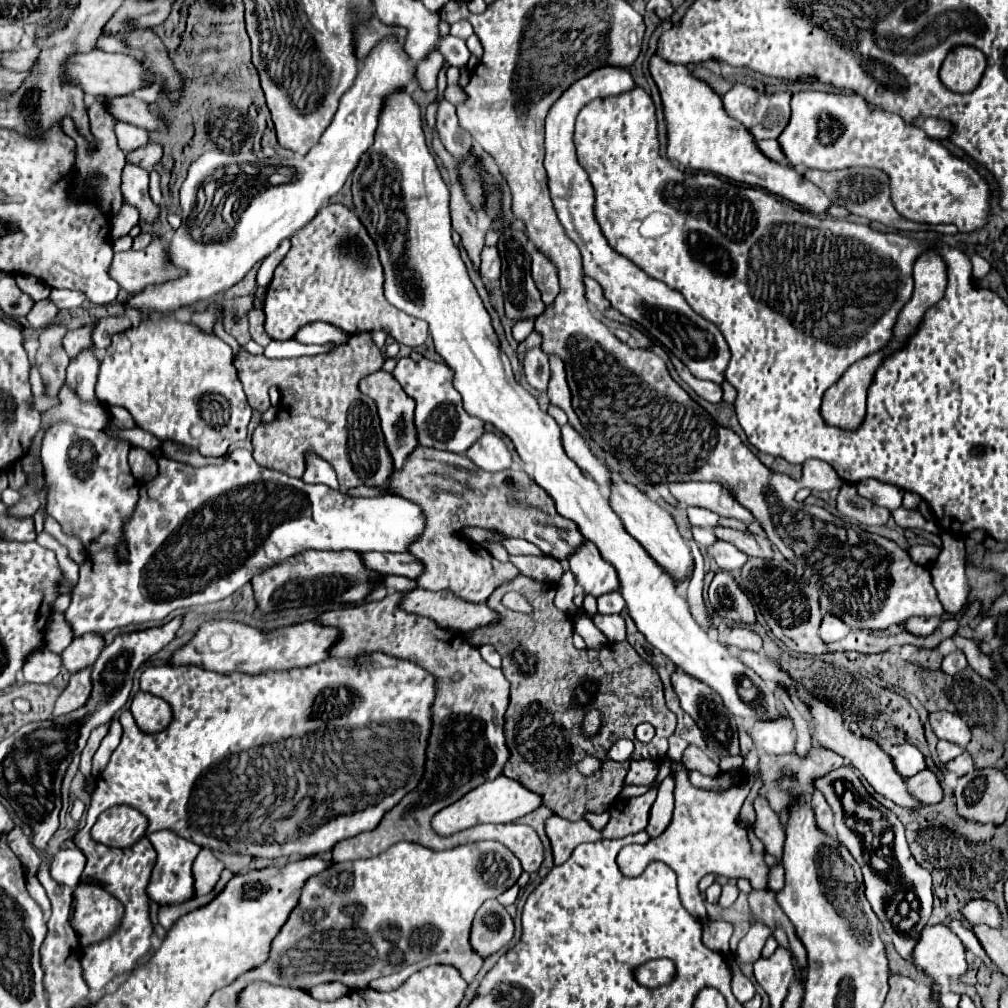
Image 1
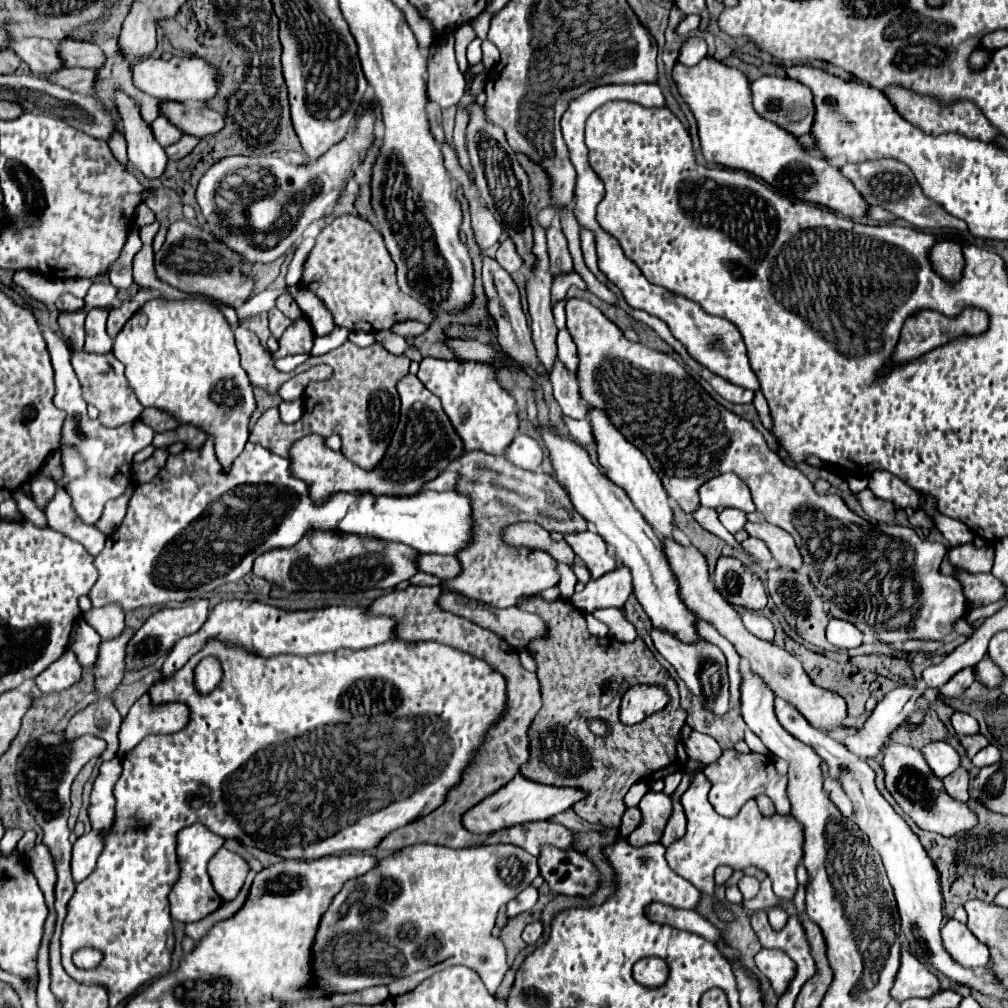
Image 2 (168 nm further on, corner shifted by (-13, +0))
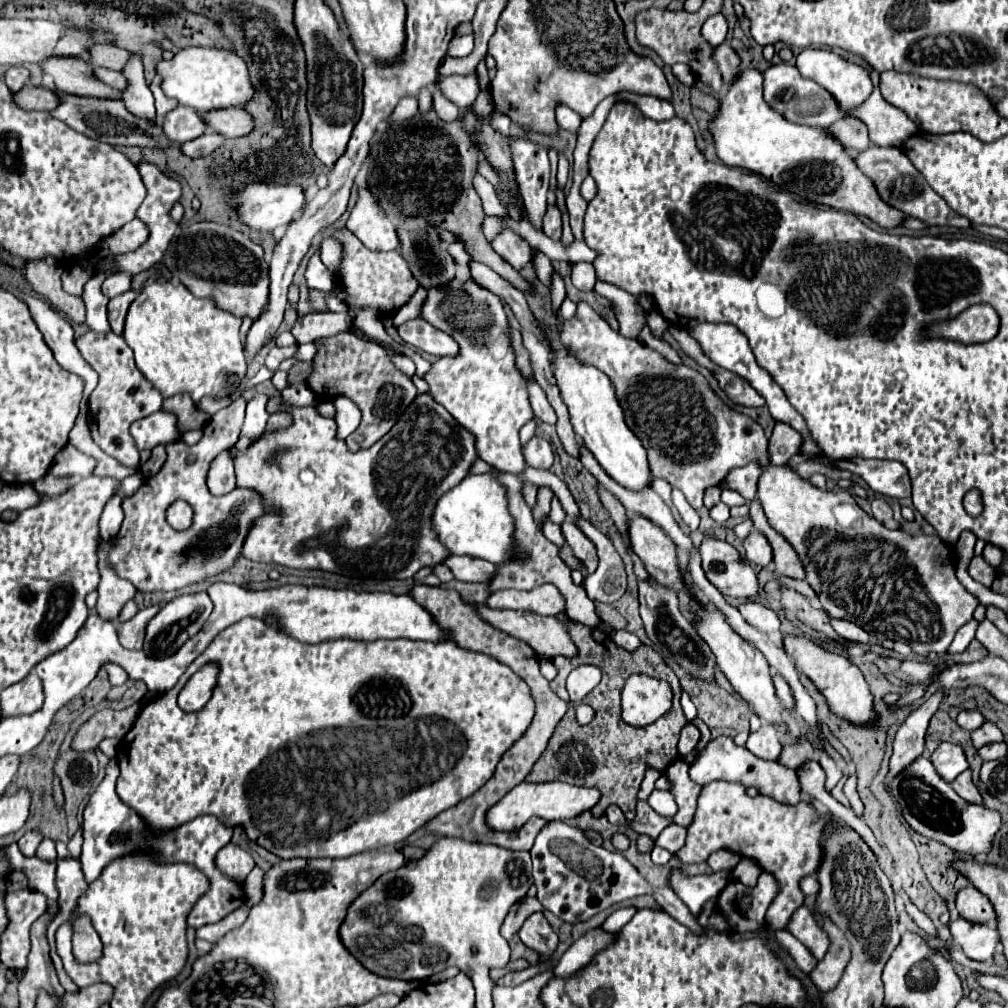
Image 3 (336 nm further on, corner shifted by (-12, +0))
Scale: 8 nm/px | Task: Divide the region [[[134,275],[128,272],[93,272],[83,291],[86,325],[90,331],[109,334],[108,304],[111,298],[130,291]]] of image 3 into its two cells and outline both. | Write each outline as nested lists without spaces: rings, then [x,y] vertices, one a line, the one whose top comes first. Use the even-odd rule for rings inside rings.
[[[93,272],[83,291],[82,299],[86,307],[86,325],[90,331],[109,334],[111,326],[108,320],[109,298],[101,291],[103,280],[108,273]]]
[[[109,272],[107,278],[103,280],[101,291],[110,300],[130,291],[133,287],[131,279],[134,279],[134,275],[128,272]]]

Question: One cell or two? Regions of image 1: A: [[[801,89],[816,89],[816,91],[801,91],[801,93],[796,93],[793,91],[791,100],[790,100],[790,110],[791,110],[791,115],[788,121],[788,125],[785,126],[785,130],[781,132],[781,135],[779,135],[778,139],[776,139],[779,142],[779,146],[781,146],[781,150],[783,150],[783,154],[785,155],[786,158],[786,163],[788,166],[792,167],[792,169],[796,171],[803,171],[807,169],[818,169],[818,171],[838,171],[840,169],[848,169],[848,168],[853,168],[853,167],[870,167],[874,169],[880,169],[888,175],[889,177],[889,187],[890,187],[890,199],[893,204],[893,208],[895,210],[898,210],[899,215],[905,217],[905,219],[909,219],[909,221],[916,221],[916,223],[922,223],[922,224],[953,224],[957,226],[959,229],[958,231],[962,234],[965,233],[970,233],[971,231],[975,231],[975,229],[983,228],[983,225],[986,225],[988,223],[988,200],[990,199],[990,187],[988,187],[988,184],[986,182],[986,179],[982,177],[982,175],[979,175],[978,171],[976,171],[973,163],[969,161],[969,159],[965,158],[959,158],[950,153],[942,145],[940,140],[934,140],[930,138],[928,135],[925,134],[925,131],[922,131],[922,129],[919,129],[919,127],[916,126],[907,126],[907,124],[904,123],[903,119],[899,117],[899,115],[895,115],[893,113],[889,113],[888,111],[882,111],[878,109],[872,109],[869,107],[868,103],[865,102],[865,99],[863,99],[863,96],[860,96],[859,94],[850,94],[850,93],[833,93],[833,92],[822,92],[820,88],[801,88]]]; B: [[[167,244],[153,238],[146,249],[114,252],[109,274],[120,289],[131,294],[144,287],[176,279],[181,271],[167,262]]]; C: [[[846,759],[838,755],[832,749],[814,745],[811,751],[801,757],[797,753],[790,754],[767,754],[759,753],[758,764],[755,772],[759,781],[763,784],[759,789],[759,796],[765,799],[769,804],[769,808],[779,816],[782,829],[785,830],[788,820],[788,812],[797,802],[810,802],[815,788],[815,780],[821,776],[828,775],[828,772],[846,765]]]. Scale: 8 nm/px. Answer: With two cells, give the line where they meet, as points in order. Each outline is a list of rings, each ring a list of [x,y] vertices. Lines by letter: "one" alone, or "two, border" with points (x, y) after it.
A: one
B: one
C: one

